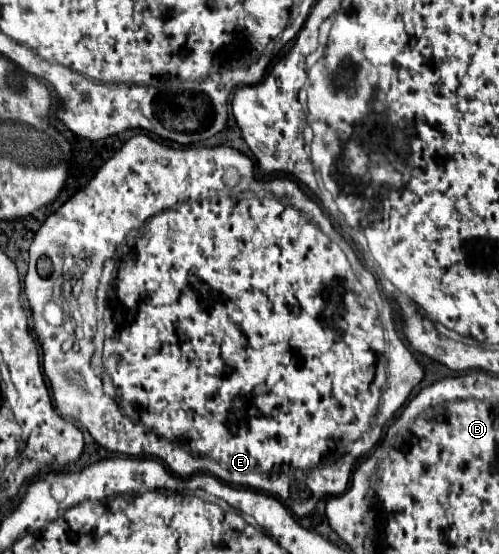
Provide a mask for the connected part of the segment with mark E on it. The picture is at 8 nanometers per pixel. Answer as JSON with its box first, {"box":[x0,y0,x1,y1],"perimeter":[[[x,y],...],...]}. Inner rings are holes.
{"box":[24,135,424,517],"perimeter":[[[134,135],[134,137],[132,137],[132,139],[128,139],[128,141],[126,141],[126,143],[124,143],[124,145],[122,145],[122,147],[120,147],[120,149],[118,149],[118,151],[116,151],[116,153],[114,153],[114,155],[112,155],[112,157],[110,157],[110,159],[108,159],[108,161],[106,161],[106,163],[104,163],[104,165],[102,165],[102,169],[100,169],[100,171],[98,171],[98,173],[96,173],[96,175],[94,175],[94,177],[92,177],[92,179],[90,179],[90,183],[88,183],[88,185],[86,185],[86,187],[82,187],[82,189],[80,189],[80,191],[78,191],[78,193],[76,193],[76,195],[74,195],[74,197],[72,197],[72,199],[68,199],[68,201],[66,201],[66,203],[64,203],[64,205],[62,205],[62,207],[60,207],[60,209],[56,209],[56,211],[54,211],[54,213],[52,213],[52,215],[50,215],[50,217],[48,217],[48,219],[46,219],[46,221],[44,221],[44,223],[42,223],[42,225],[40,225],[40,229],[38,229],[38,231],[36,231],[36,235],[34,235],[34,241],[32,241],[32,245],[30,245],[30,249],[28,249],[28,251],[30,251],[30,267],[28,267],[28,275],[26,275],[26,279],[24,279],[24,283],[26,283],[26,289],[24,289],[24,293],[26,293],[26,299],[28,299],[28,303],[30,303],[30,307],[32,307],[32,311],[34,311],[34,335],[36,335],[36,337],[38,337],[38,339],[40,339],[40,345],[42,345],[42,351],[44,351],[44,375],[46,375],[46,379],[48,379],[48,381],[50,381],[50,389],[52,389],[52,399],[54,399],[54,403],[56,403],[56,409],[58,409],[58,413],[60,413],[60,415],[62,415],[62,417],[66,417],[66,419],[72,419],[72,421],[80,421],[80,423],[82,423],[82,425],[84,425],[84,427],[86,427],[86,429],[88,429],[88,431],[90,431],[90,435],[92,435],[92,437],[94,437],[94,439],[96,439],[96,443],[100,443],[100,445],[102,445],[102,447],[104,447],[104,449],[108,449],[108,451],[118,451],[118,453],[124,453],[124,455],[138,455],[138,457],[144,457],[144,455],[150,455],[150,457],[158,457],[158,459],[162,459],[162,461],[164,461],[164,463],[166,463],[166,465],[168,465],[168,467],[170,467],[170,471],[172,471],[172,473],[176,473],[176,475],[178,475],[178,477],[190,477],[190,475],[194,475],[194,473],[210,473],[210,475],[214,475],[214,477],[218,477],[218,479],[222,479],[222,481],[226,481],[226,483],[232,483],[232,485],[244,485],[244,487],[250,487],[250,489],[258,489],[258,491],[266,491],[266,493],[270,493],[270,495],[274,495],[274,497],[278,497],[278,499],[280,499],[280,501],[282,501],[282,503],[284,503],[284,505],[286,505],[286,507],[288,507],[288,509],[290,509],[290,511],[292,511],[292,513],[294,513],[294,515],[296,515],[296,517],[304,517],[304,515],[308,515],[308,513],[310,513],[310,511],[312,511],[312,509],[314,509],[314,507],[316,507],[316,503],[318,503],[318,501],[320,501],[320,499],[322,499],[322,497],[328,497],[328,495],[340,495],[340,493],[344,493],[344,491],[346,491],[346,487],[348,487],[348,481],[350,481],[350,475],[352,475],[352,469],[354,469],[354,463],[356,463],[356,461],[358,461],[358,459],[360,459],[360,457],[362,457],[362,455],[366,455],[366,453],[370,453],[370,449],[374,449],[374,445],[376,445],[376,443],[378,443],[378,441],[380,441],[380,437],[382,437],[382,429],[384,429],[384,423],[388,423],[388,421],[390,421],[390,419],[392,419],[392,415],[394,415],[394,413],[396,413],[396,409],[398,409],[398,407],[402,407],[402,403],[404,403],[404,401],[406,401],[406,399],[408,399],[408,397],[410,397],[410,391],[412,391],[412,389],[414,389],[414,387],[416,387],[416,385],[418,385],[418,383],[420,383],[420,381],[422,381],[422,377],[424,377],[424,369],[422,369],[422,365],[420,365],[420,363],[418,363],[418,361],[416,361],[416,359],[414,359],[414,355],[412,355],[412,353],[410,353],[410,349],[408,349],[408,347],[406,347],[406,343],[404,343],[404,341],[402,341],[402,339],[400,339],[400,333],[398,333],[398,331],[396,331],[396,317],[394,317],[394,307],[392,307],[392,303],[390,303],[390,301],[388,301],[388,299],[386,299],[386,297],[382,297],[382,295],[380,295],[380,291],[378,291],[378,283],[376,283],[376,279],[374,279],[374,275],[372,275],[372,273],[370,273],[370,271],[368,271],[368,269],[366,269],[366,267],[364,267],[364,265],[362,265],[362,263],[360,263],[360,261],[358,261],[358,257],[356,257],[356,255],[354,255],[354,251],[352,251],[352,249],[350,249],[350,245],[348,245],[348,243],[346,243],[346,241],[344,241],[344,239],[342,239],[342,235],[340,235],[340,233],[338,233],[338,231],[336,231],[336,229],[334,229],[334,227],[332,227],[332,223],[330,223],[330,219],[328,219],[328,216],[327,216],[327,215],[326,215],[326,213],[325,213],[325,212],[324,212],[324,211],[323,211],[323,210],[322,210],[322,209],[320,209],[320,208],[321,208],[321,206],[320,206],[320,204],[318,204],[318,202],[317,202],[317,201],[316,201],[316,200],[315,200],[315,199],[314,199],[314,198],[313,198],[313,197],[311,197],[311,196],[309,196],[309,195],[308,195],[308,194],[306,194],[306,193],[305,193],[305,192],[304,192],[304,190],[303,190],[303,189],[300,189],[300,185],[299,185],[299,183],[298,183],[298,182],[297,182],[297,181],[295,181],[295,180],[294,180],[294,179],[292,179],[292,178],[291,178],[291,177],[286,177],[286,176],[285,176],[285,177],[283,177],[283,178],[282,178],[282,177],[279,177],[279,176],[276,176],[276,177],[273,177],[273,178],[275,178],[275,179],[270,179],[270,178],[262,178],[262,179],[258,179],[258,181],[256,181],[256,171],[254,171],[254,163],[252,163],[252,161],[250,161],[250,157],[246,157],[246,155],[242,155],[242,153],[240,153],[240,151],[236,151],[236,149],[232,149],[232,147],[214,147],[214,149],[200,149],[200,147],[188,147],[188,149],[172,149],[172,147],[168,147],[168,145],[164,145],[164,143],[160,143],[160,141],[156,141],[156,139],[152,139],[152,137],[148,137],[148,135]],[[40,257],[50,257],[50,261],[52,261],[52,265],[54,265],[54,273],[52,273],[52,275],[50,275],[50,277],[40,277],[40,275],[38,275],[38,271],[36,271],[36,263],[38,263],[38,259],[40,259]],[[66,257],[72,257],[72,259],[76,259],[76,265],[94,265],[94,273],[102,273],[102,276],[101,276],[101,282],[100,282],[100,275],[92,275],[92,267],[88,267],[88,275],[84,275],[84,267],[76,267],[76,271],[72,271],[72,275],[64,275],[64,283],[60,283],[60,287],[56,287],[56,279],[58,279],[58,277],[62,277],[62,273],[64,273],[64,261],[66,261]],[[117,268],[118,268],[118,289],[116,289],[116,291],[114,291],[114,305],[112,305],[112,307],[108,307],[108,313],[106,313],[106,315],[104,315],[104,314],[103,314],[103,313],[104,313],[104,310],[105,310],[105,308],[106,308],[106,307],[107,307],[107,298],[106,298],[106,297],[107,297],[107,295],[108,295],[108,292],[109,292],[109,290],[110,290],[110,287],[111,287],[111,284],[112,284],[112,281],[113,281],[113,279],[114,279],[114,275],[115,275],[115,272],[116,272],[116,270],[117,270]],[[376,305],[378,305],[378,309],[380,309],[380,311],[384,311],[384,327],[382,327],[382,321],[380,321],[380,311],[378,311],[378,309],[376,309]],[[103,315],[104,315],[104,321],[106,321],[106,343],[104,343],[104,373],[100,373],[100,371],[94,371],[94,369],[92,369],[92,363],[90,363],[90,359],[92,359],[92,355],[94,355],[94,343],[92,343],[92,337],[94,337],[94,333],[97,333],[97,330],[98,330],[98,329],[100,329],[100,328],[102,328],[102,326],[103,326],[103,325],[104,325],[104,322],[103,322]],[[380,355],[382,355],[382,357],[384,357],[384,359],[386,359],[386,363],[384,363],[384,365],[386,365],[386,369],[384,369],[384,377],[380,377],[380,375],[378,375],[378,373],[376,373],[376,363],[378,363],[378,359],[380,359]]]}

